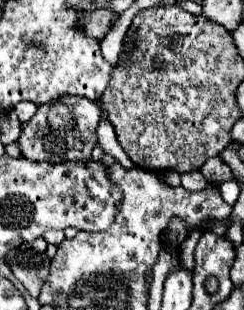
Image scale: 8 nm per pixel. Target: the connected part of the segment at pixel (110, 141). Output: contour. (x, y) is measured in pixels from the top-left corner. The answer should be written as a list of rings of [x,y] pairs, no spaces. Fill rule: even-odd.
[[[101,121],[101,123],[99,123],[97,133],[99,133],[99,143],[101,143],[103,151],[105,151],[105,153],[109,153],[109,155],[113,155],[113,157],[115,157],[115,161],[117,161],[117,163],[121,163],[123,167],[131,169],[131,167],[133,167],[133,161],[127,157],[127,153],[125,153],[125,151],[123,151],[123,147],[119,145],[119,141],[117,141],[117,137],[115,137],[115,129],[113,129],[111,121]]]

